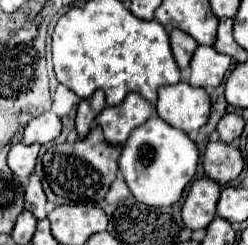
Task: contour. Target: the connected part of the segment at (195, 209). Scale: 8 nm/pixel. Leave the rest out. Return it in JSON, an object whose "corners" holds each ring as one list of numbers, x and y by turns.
{"corners":[[208,177,196,179,182,205,182,221,186,227,204,229,216,217,216,203,220,197,220,185]]}

